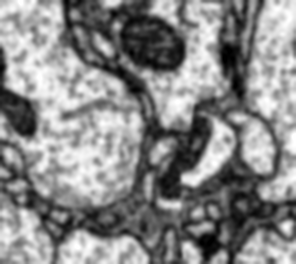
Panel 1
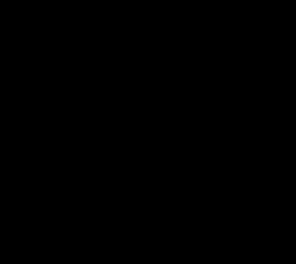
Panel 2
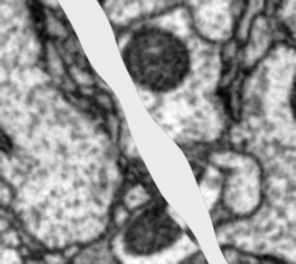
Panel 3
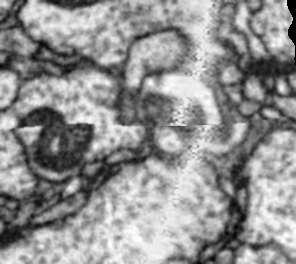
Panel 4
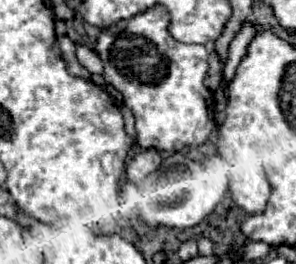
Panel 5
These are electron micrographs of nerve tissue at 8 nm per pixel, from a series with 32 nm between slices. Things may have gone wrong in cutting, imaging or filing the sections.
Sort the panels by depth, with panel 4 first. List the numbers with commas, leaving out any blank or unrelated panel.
4, 3, 5, 1

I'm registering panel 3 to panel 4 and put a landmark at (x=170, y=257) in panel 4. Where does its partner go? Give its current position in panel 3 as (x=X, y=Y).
(x=14, y=187)

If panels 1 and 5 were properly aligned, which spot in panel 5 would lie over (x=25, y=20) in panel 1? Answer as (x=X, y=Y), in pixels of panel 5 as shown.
(x=11, y=31)

